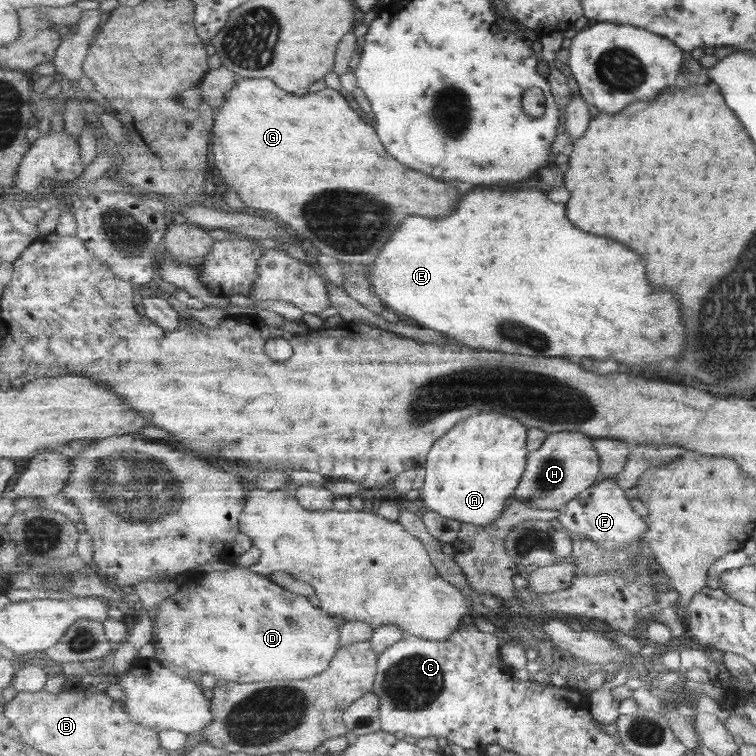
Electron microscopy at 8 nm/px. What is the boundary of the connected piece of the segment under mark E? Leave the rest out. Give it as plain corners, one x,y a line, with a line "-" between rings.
478,188
462,198
458,212
448,218
426,218
426,216
410,216
402,222
400,232
394,234
394,240
386,244
381,256
372,264
369,274
376,292
387,307
400,314
411,317
425,328
436,328
446,332
460,343
468,344
479,351
518,352
526,356
588,356
596,360
616,358
618,362
626,362
630,366
646,366
662,360
664,356
676,358
682,350
684,336
680,316
676,312
676,300
668,292
654,294
646,282
644,268
646,262
642,256
630,252
620,242
610,242
610,238
586,234
570,224
566,204
546,200
545,192
540,190
498,190
498,188

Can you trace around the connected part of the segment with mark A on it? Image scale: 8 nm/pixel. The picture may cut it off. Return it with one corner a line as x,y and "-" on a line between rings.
482,412
458,424
431,451
421,499
432,511
463,523
490,526
513,502
529,466
529,430
524,422
501,412

